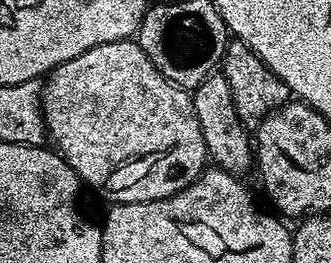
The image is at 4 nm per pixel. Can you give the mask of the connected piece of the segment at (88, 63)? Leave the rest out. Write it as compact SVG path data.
M134 39L93 46L93 50L85 50L85 54L77 54L77 58L57 65L42 85L41 103L50 143L63 161L86 187L88 184L95 192L108 192L115 196L111 198L116 204L169 198L188 188L208 163L205 138L193 110L191 92L165 78Z

